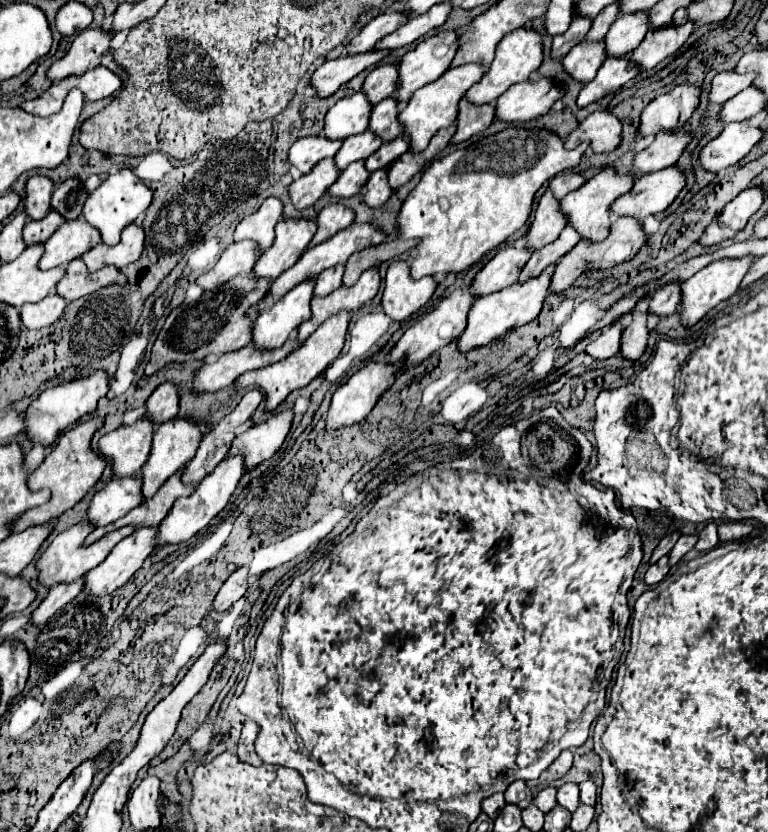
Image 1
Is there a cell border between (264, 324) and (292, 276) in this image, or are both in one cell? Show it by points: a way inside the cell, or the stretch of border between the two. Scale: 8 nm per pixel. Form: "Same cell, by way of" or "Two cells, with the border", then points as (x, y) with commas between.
Two cells, with the border (253, 318), (260, 312), (272, 308), (285, 293), (289, 292), (289, 289), (294, 288), (301, 281), (309, 280), (310, 278), (315, 279)

